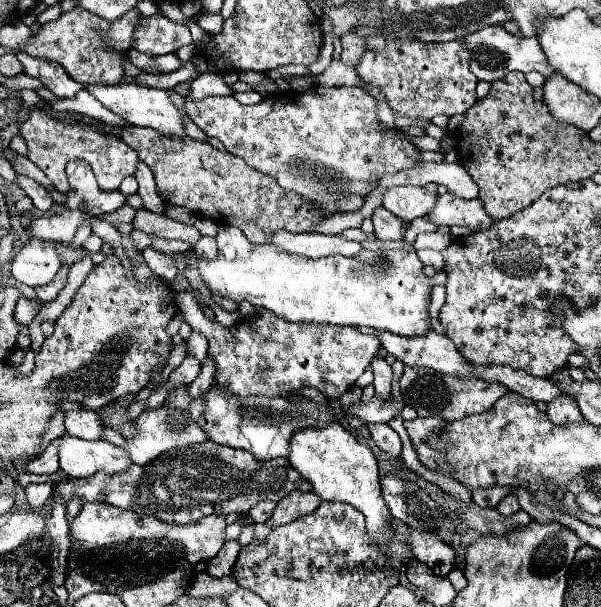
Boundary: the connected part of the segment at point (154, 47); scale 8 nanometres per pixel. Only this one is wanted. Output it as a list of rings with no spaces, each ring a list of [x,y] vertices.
[[[166,16],[140,18],[134,36],[134,48],[154,56],[176,52],[178,48],[192,44],[192,36],[186,22],[172,22]]]

